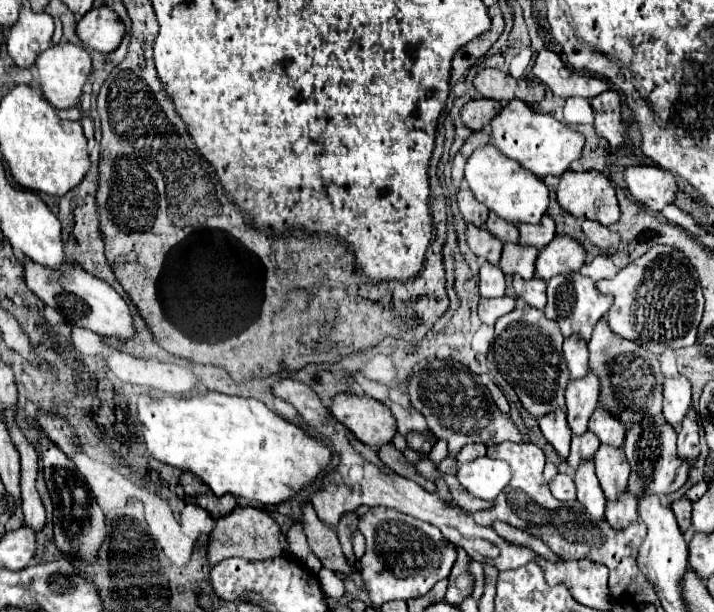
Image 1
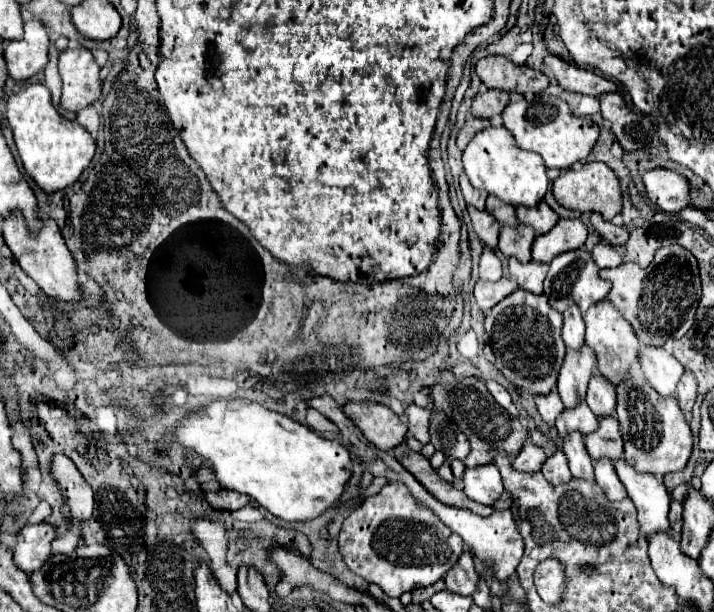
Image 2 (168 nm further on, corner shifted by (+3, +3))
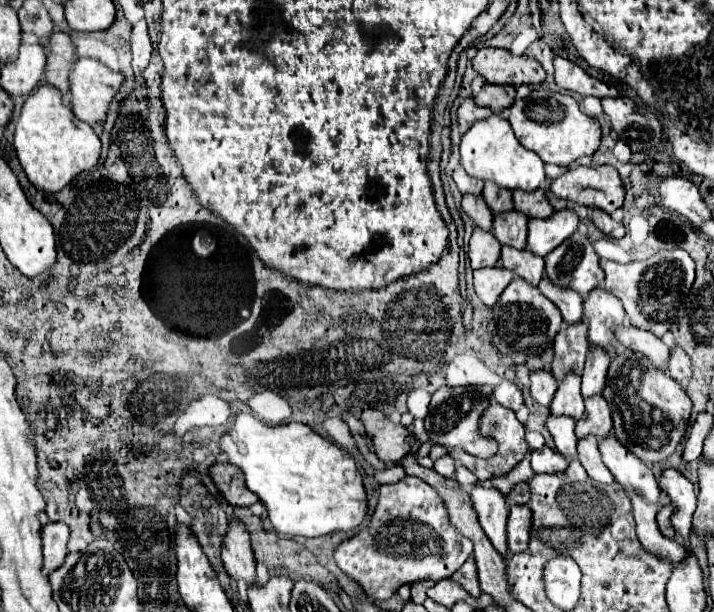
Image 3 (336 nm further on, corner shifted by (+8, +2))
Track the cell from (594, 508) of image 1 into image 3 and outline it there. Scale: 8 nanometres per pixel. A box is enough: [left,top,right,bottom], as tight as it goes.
[546,417,578,457]

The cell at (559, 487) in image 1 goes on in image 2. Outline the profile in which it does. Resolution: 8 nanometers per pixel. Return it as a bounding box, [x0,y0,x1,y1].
[541,450,573,484]

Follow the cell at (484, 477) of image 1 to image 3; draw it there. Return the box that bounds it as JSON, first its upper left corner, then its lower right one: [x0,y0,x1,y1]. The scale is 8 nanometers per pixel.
[470,483,508,557]

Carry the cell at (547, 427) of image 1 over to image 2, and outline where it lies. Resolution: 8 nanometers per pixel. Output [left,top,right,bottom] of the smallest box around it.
[535,392,565,426]

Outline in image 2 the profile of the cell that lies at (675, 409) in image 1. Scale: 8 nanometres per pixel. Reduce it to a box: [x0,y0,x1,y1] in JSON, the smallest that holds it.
[639,346,685,396]

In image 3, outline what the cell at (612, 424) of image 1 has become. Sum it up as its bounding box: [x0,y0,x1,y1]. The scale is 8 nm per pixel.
[582,349,610,397]

